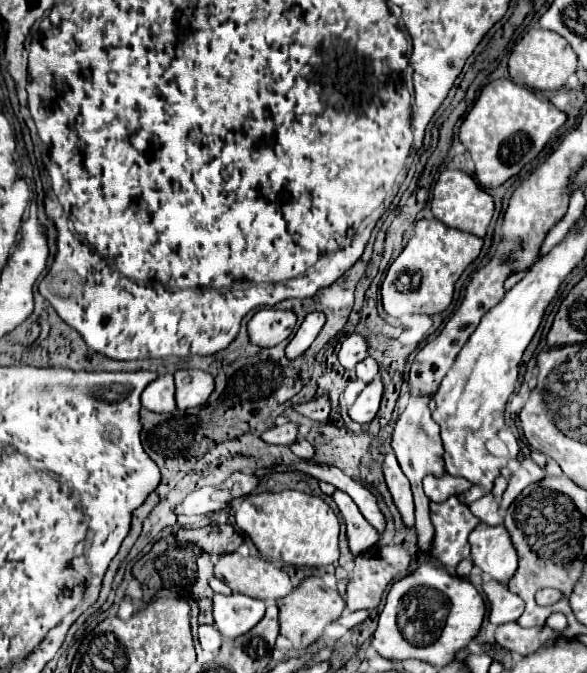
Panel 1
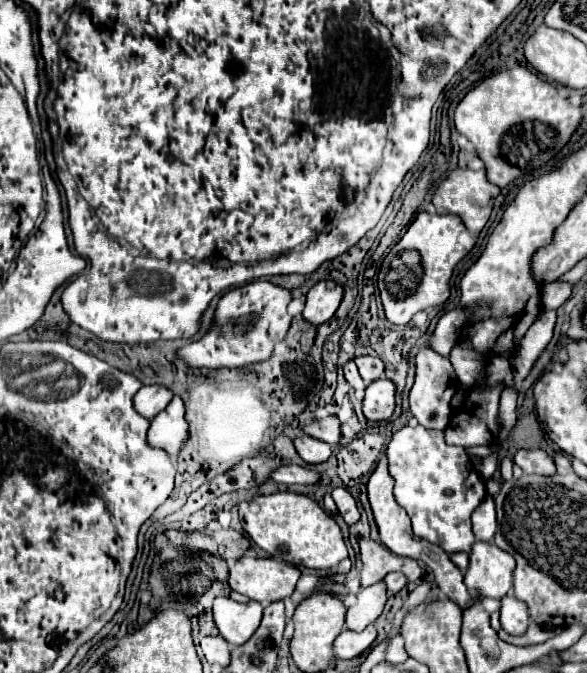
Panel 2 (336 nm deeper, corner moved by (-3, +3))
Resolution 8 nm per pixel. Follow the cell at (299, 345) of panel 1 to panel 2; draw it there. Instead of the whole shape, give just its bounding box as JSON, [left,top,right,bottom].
[302,280,344,326]

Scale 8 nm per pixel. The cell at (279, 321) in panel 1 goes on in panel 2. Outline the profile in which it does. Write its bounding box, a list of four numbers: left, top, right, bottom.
[178,280,292,368]

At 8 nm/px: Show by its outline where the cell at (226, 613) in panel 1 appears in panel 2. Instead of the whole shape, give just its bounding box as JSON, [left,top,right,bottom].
[214,596,262,644]

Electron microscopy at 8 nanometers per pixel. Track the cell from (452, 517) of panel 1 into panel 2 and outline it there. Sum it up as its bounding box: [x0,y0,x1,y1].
[386,424,486,554]

